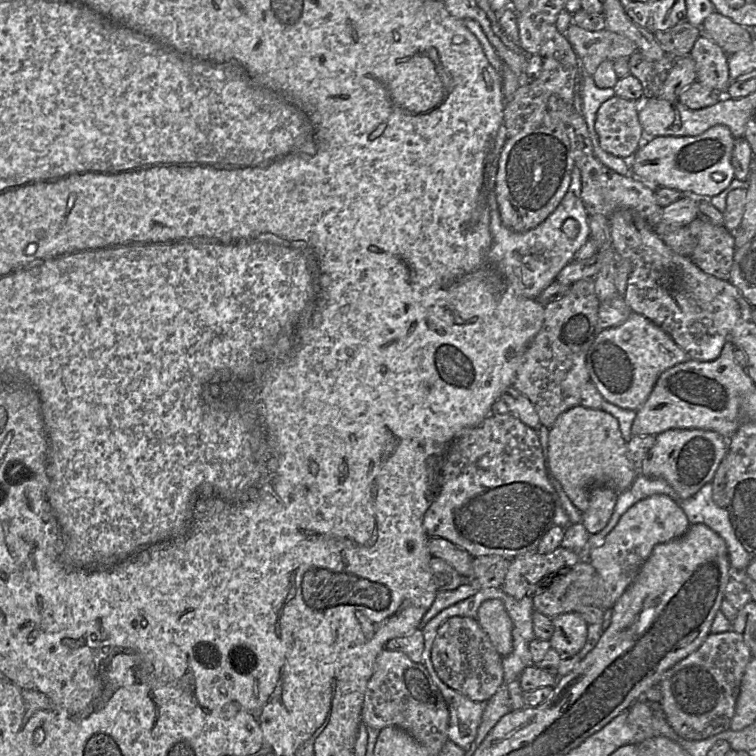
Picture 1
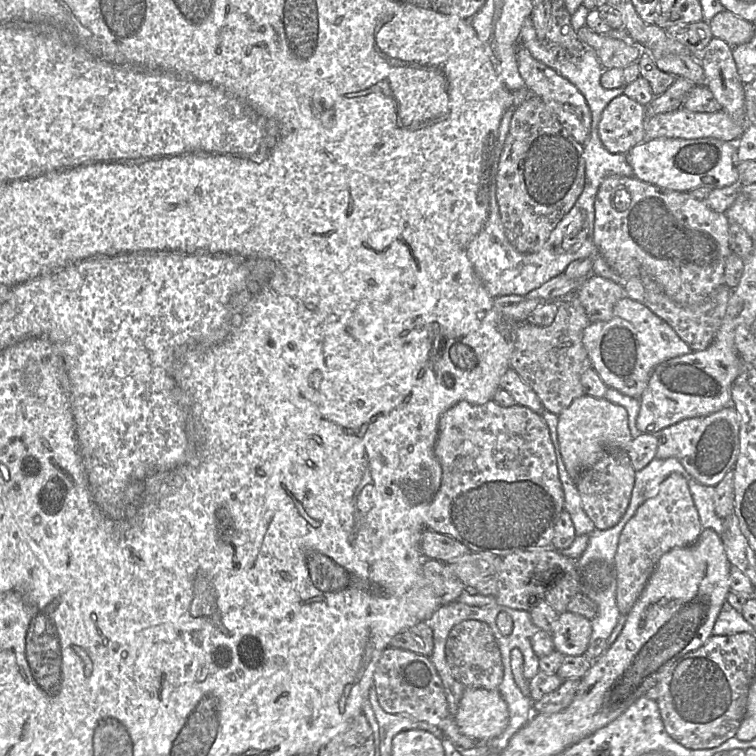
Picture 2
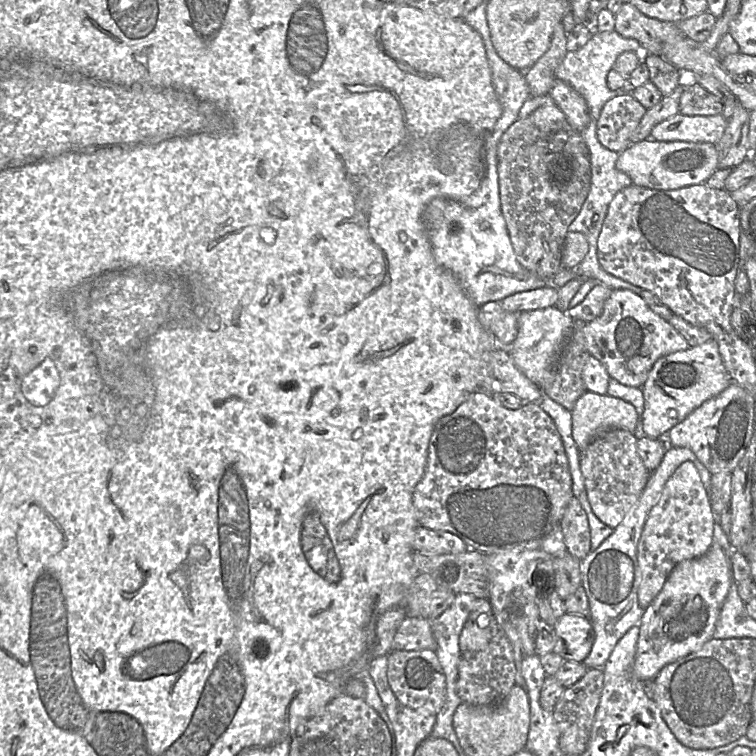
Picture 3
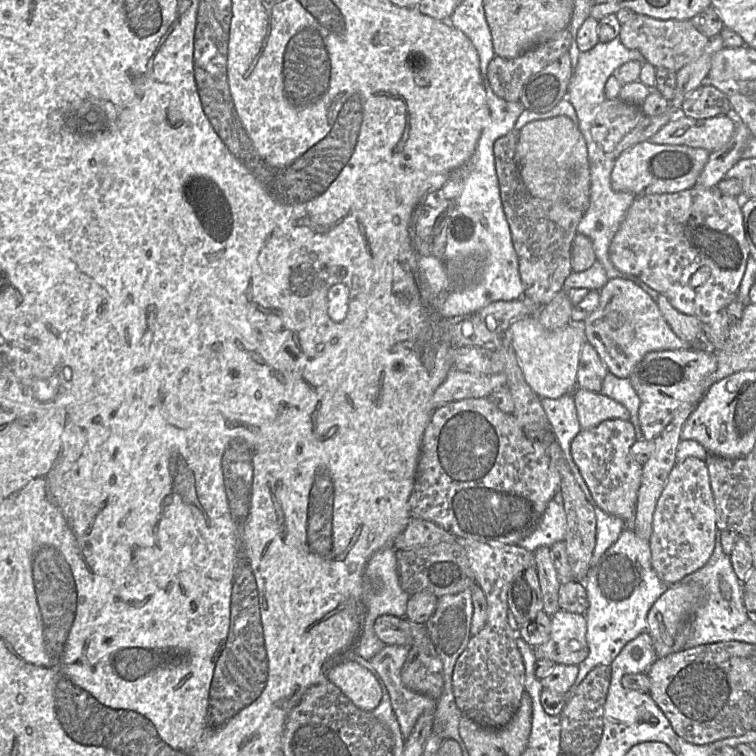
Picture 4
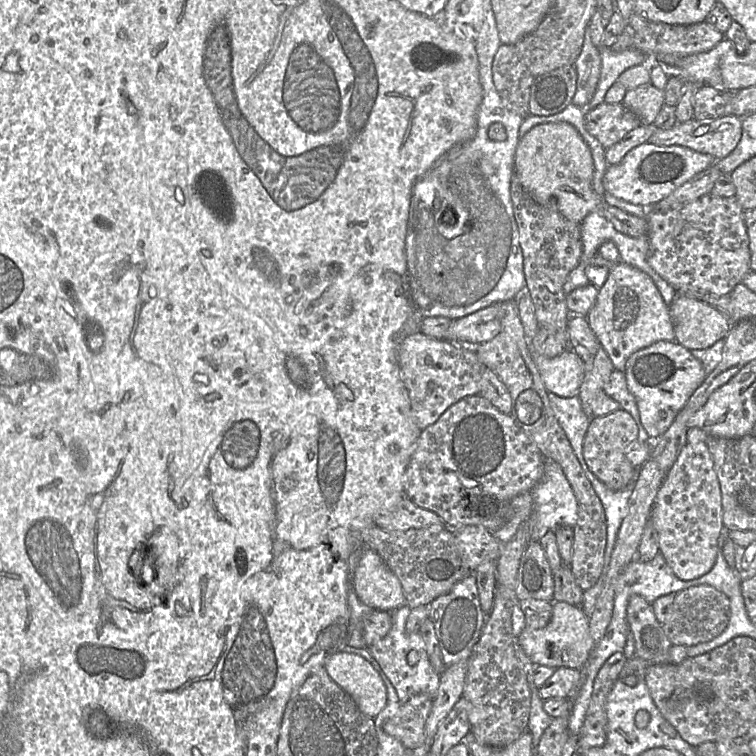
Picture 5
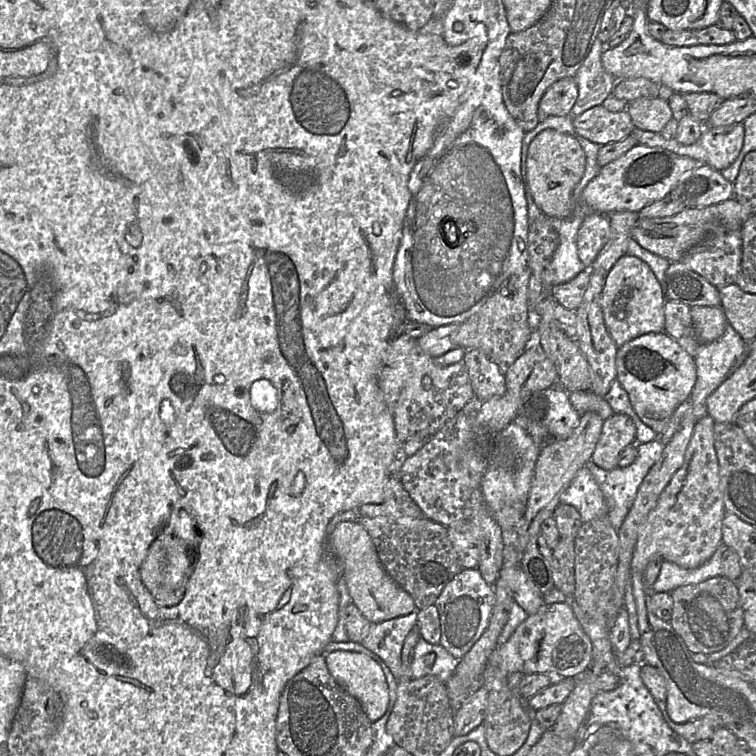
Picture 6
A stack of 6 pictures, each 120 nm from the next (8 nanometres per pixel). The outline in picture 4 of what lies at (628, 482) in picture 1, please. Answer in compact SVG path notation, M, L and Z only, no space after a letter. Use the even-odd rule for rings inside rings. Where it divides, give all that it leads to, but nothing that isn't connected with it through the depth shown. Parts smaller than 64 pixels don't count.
M575 388L575 405L582 429L590 429L609 419L630 420L629 410L606 395Z

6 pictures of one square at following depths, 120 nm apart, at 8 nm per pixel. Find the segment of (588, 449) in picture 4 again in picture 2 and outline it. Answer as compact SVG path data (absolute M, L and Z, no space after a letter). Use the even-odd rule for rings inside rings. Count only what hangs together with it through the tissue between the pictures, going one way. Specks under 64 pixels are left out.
M612 449L595 465L584 470L577 481L577 487L585 512L595 525L595 530L614 527L624 516L632 496L636 471L627 450Z

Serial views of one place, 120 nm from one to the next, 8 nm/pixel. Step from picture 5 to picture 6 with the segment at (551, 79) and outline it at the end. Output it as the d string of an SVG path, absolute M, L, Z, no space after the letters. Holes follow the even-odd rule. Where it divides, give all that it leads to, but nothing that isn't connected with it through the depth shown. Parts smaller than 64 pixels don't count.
M572 77L553 83L542 96L538 106L539 121L550 116L570 115L578 97L578 86Z

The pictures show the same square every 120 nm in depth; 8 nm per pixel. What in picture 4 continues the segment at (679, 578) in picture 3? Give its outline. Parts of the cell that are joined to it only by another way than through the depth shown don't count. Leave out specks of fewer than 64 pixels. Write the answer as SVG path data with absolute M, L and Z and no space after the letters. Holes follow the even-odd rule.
M695 582L673 583L655 601L648 612L648 633L658 658L684 649L684 644L690 635L697 611L697 603L701 595L701 588Z

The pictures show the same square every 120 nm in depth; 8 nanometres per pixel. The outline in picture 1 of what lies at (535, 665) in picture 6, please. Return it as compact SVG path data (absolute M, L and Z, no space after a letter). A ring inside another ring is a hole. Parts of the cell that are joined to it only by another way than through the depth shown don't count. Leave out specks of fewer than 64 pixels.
M568 612L552 618L554 632L549 640L559 653L577 654L586 644L588 624L578 612Z

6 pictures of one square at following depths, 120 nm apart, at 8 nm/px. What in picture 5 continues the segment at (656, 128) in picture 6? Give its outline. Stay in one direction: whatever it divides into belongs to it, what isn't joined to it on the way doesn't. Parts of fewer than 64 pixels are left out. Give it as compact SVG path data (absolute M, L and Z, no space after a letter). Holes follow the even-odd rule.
M652 84L637 87L626 91L622 105L631 110L640 120L640 124L654 125L654 121L665 104L664 91L659 90Z

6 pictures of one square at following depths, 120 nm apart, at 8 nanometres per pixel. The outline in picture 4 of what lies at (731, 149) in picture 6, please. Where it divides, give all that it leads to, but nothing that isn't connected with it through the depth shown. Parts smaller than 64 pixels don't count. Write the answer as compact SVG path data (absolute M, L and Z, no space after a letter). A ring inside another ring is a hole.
M678 114L653 135L650 141L662 145L703 148L711 153L728 143L735 129L735 118L733 115L719 115L694 119Z

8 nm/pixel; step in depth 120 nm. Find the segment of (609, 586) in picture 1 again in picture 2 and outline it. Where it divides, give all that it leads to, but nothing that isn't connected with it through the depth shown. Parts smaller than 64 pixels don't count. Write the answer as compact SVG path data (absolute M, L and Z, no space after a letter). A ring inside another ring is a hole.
M671 474L656 494L645 501L623 528L615 555L617 568L616 604L627 615L640 596L659 559L673 548L694 544L703 531L689 487L688 476Z

